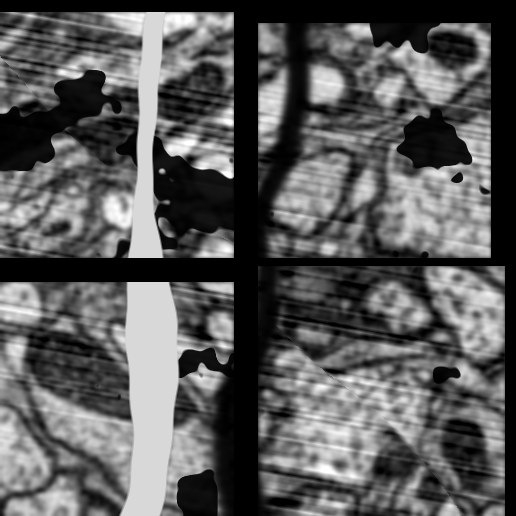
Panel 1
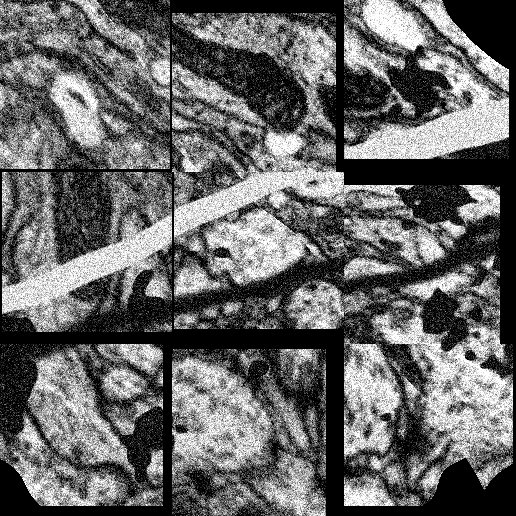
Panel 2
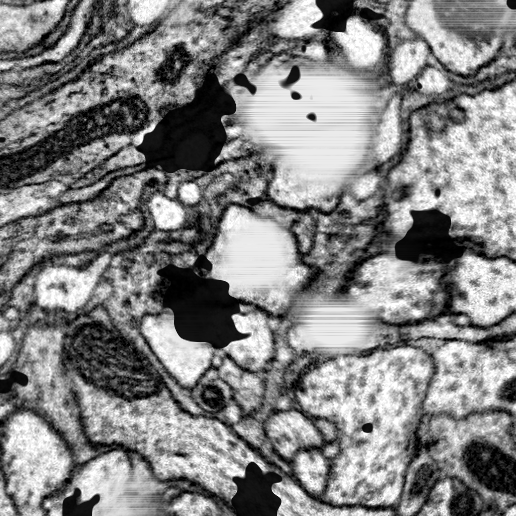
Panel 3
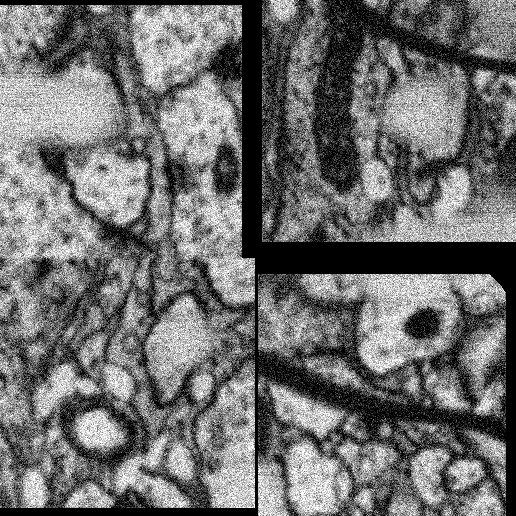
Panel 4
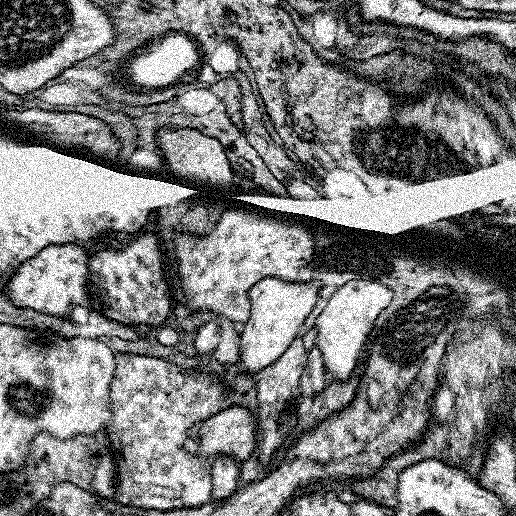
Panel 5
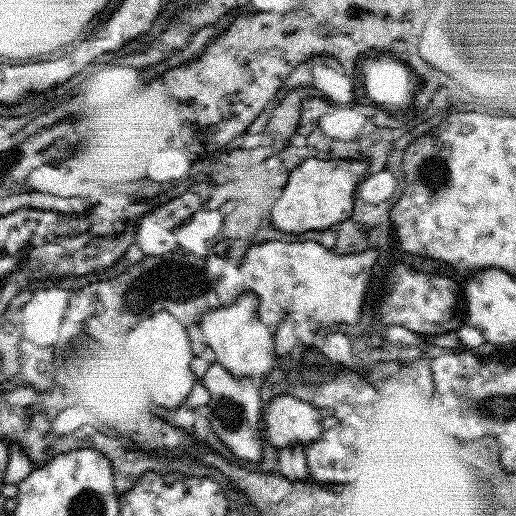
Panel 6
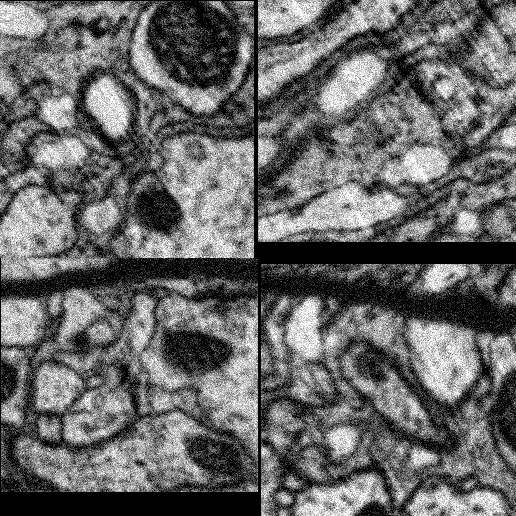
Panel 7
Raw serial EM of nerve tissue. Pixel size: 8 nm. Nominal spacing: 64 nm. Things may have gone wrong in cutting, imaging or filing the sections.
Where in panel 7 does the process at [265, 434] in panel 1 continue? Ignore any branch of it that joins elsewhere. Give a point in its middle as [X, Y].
[48, 428]

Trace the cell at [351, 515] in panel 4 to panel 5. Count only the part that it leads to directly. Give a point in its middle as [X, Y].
[207, 340]

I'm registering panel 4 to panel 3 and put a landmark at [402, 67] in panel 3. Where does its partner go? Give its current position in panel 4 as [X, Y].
[127, 463]

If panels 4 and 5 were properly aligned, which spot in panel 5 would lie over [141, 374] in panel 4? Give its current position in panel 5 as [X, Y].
[196, 118]

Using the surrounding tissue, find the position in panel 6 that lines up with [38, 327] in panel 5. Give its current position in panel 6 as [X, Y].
[512, 350]

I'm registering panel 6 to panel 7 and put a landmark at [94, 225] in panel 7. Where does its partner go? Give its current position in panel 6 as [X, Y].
[370, 197]

